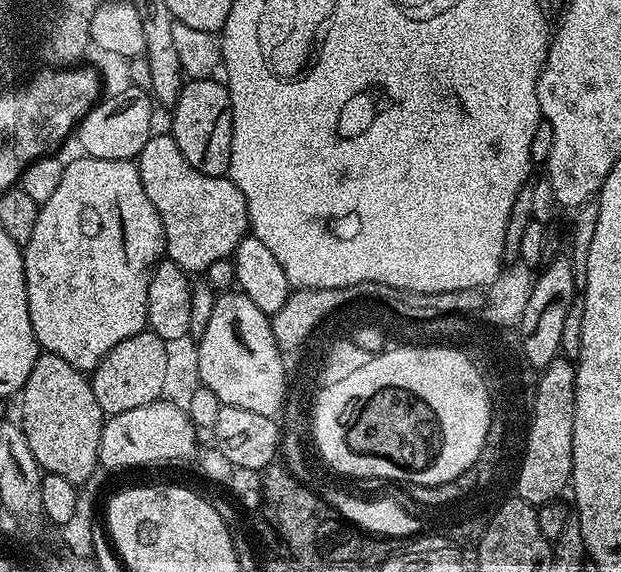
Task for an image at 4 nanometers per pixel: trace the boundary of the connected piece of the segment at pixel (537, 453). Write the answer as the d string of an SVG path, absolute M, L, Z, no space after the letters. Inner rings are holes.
M562 357L559 363L554 363L546 378L542 379L542 387L538 391L537 414L534 415L534 431L530 436L529 455L525 466L516 479L520 497L526 503L535 505L553 504L562 490L571 486L570 474L572 469L572 425L574 424L574 410L576 409L576 367L571 360Z

